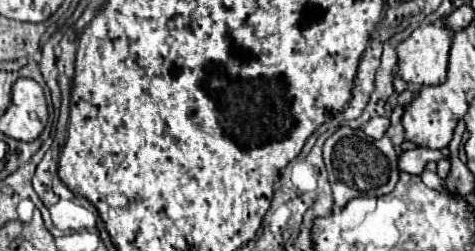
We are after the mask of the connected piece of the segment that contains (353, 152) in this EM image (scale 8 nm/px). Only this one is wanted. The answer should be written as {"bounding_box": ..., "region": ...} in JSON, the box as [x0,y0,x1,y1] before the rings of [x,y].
{"bounding_box":[323,126,399,208],"region":[[[341,126],[323,146],[323,158],[329,172],[329,182],[333,190],[333,200],[337,208],[343,208],[349,200],[367,196],[391,194],[399,180],[399,154],[395,152],[389,136],[373,140],[363,134],[363,130],[351,130]]]}

